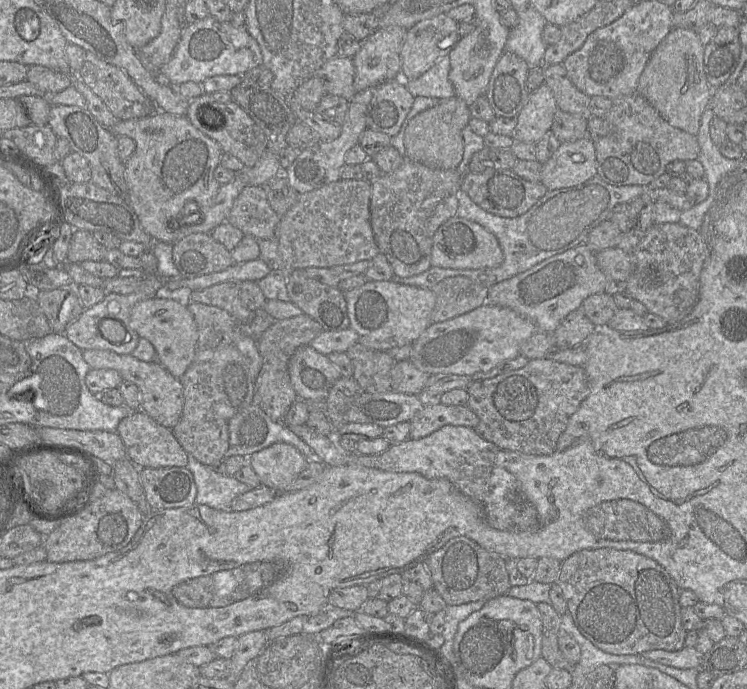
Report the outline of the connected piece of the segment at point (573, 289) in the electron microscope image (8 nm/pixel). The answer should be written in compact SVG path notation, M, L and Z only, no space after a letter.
M581 244L493 285L486 304L509 308L532 321L537 331L553 333L568 314L581 308L587 297L605 293L608 281L597 265L596 253Z

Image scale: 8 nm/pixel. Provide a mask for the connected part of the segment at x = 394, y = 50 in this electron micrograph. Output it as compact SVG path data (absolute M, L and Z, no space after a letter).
M401 26L378 28L360 41L360 49L352 58L355 66L355 92L376 87L401 76L400 53L407 29Z

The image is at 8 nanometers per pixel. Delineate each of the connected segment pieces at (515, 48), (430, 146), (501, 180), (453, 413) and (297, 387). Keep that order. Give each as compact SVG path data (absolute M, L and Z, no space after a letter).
M528 6L518 13L518 24L511 29L505 45L505 51L523 59L529 68L542 64L546 45L542 40L545 19L533 7Z
M455 95L416 115L404 136L406 159L443 170L456 169L464 152L462 131L469 124L470 118L469 106Z
M513 169L482 173L467 172L463 175L461 189L485 211L507 218L515 218L526 213L548 191L541 181L527 181L519 177Z
M430 401L424 404L409 424L409 439L420 439L445 425L475 428L479 424L479 418L467 405L444 405Z
M310 345L301 346L294 352L288 362L288 373L297 397L306 402L324 402L331 387L341 377L339 369L329 358Z

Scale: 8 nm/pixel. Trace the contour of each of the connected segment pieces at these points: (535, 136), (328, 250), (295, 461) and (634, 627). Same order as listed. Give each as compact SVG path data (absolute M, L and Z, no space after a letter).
M543 83L529 93L528 100L516 117L512 138L515 142L536 144L550 131L557 105L551 89Z
M339 179L318 189L298 196L297 201L280 217L275 229L279 254L284 262L284 271L306 268L331 268L372 260L379 249L375 243L370 224L371 183L366 180Z
M282 442L255 452L249 458L261 485L277 492L290 484L309 462L294 446Z
M584 549L562 561L556 580L575 626L600 650L615 655L643 654L651 650L679 651L685 647L687 631L681 620L680 589L655 560L631 550Z

